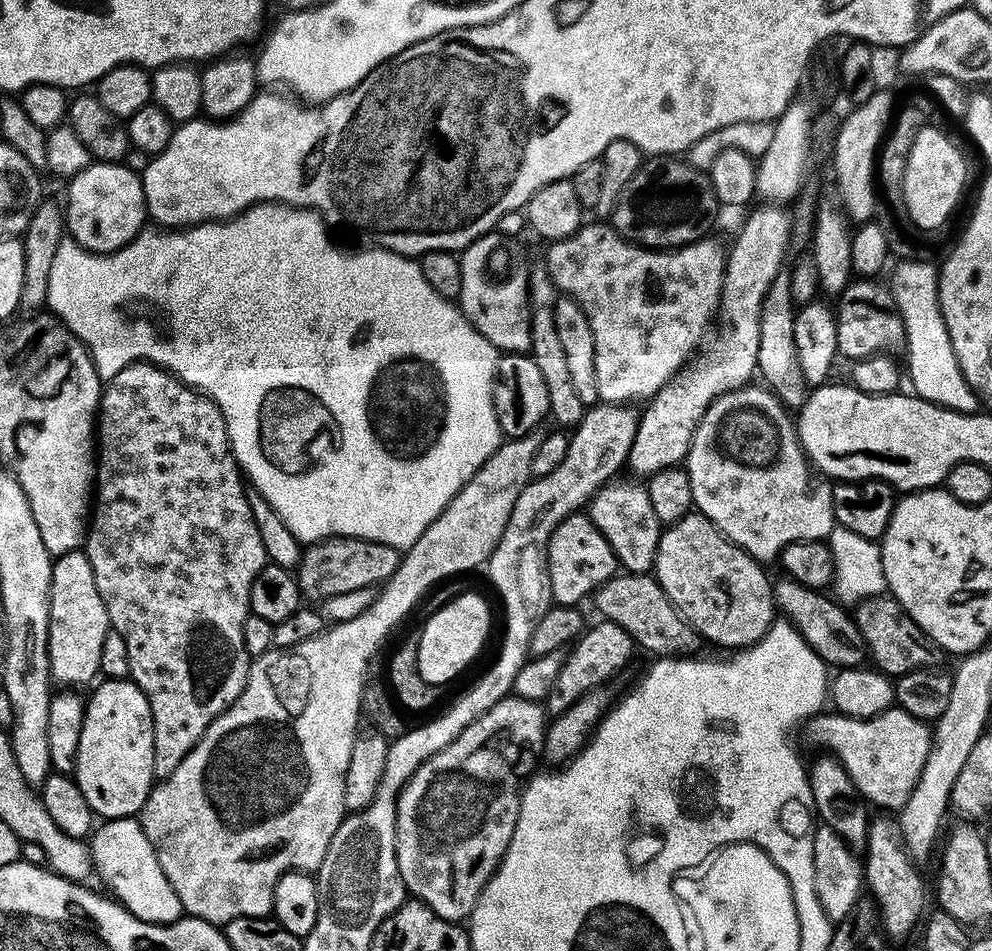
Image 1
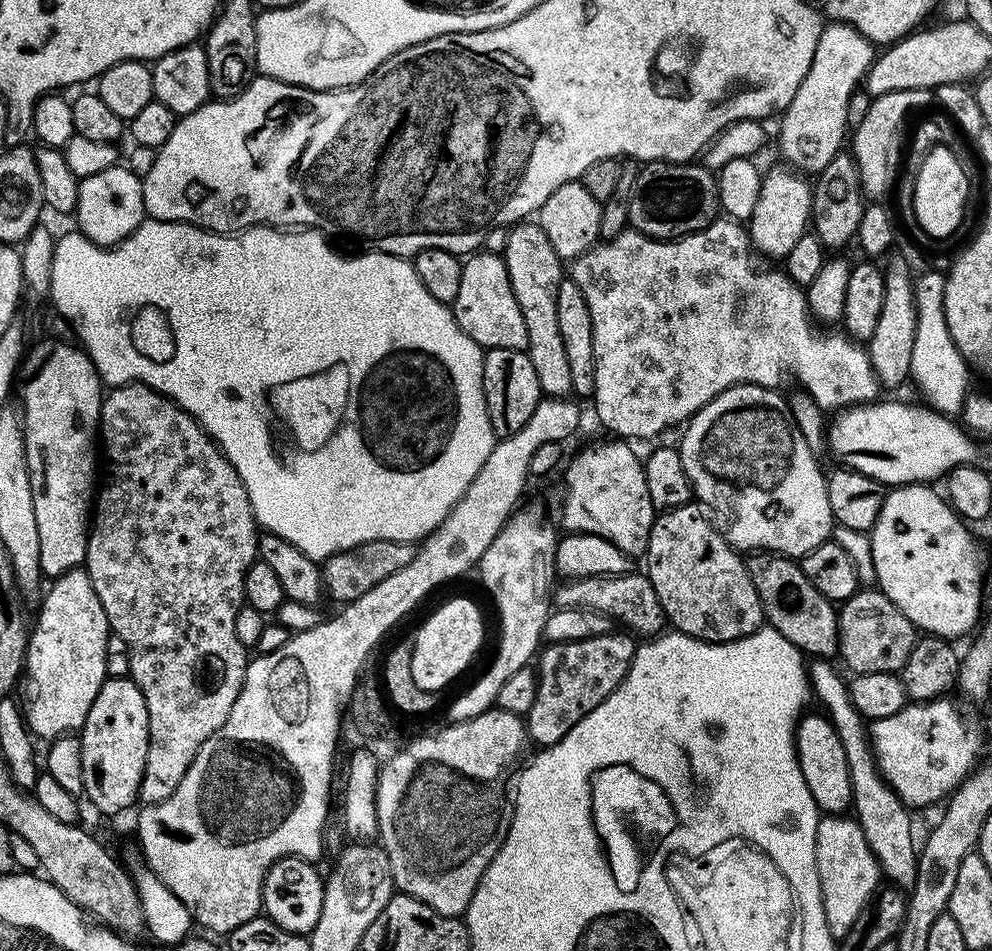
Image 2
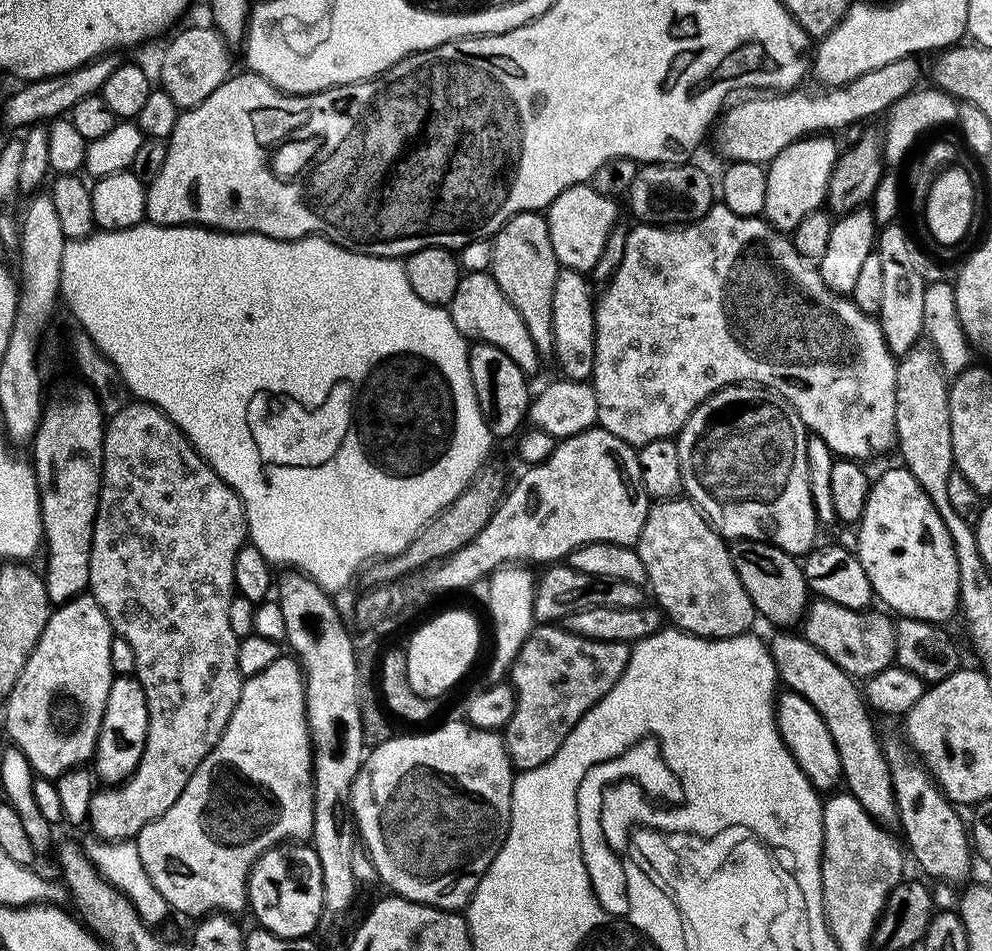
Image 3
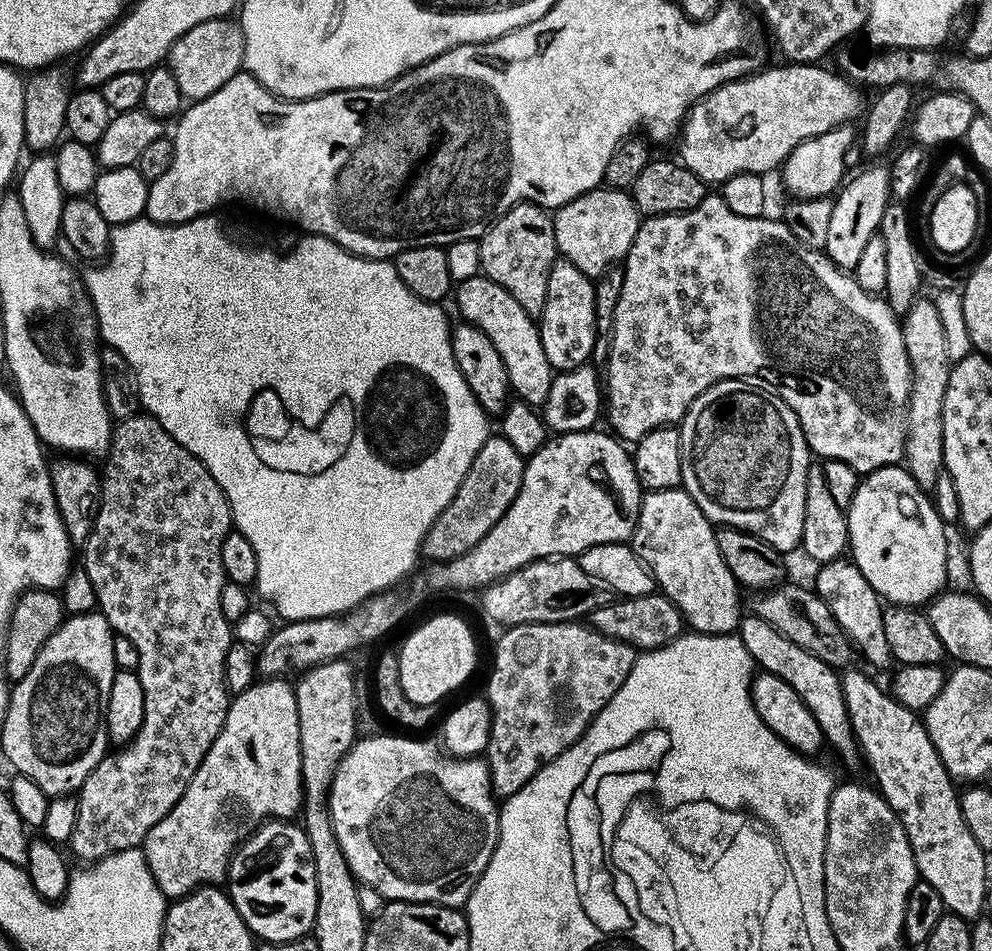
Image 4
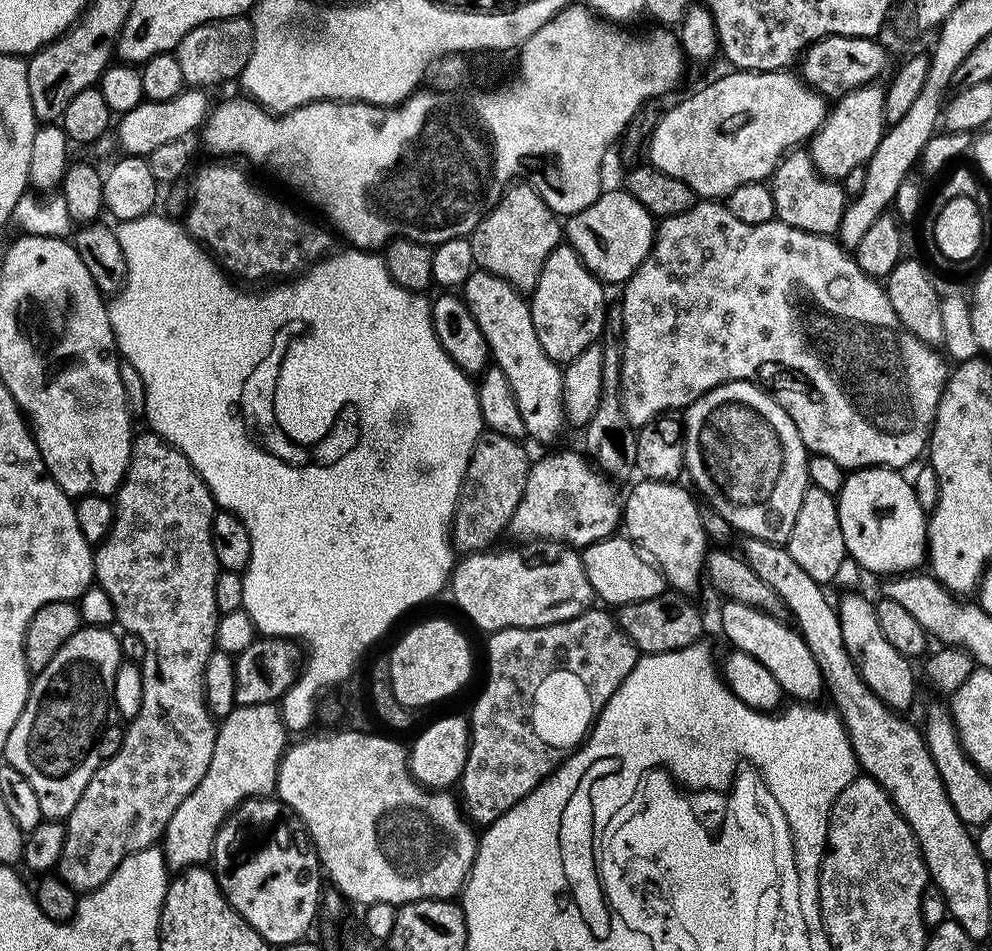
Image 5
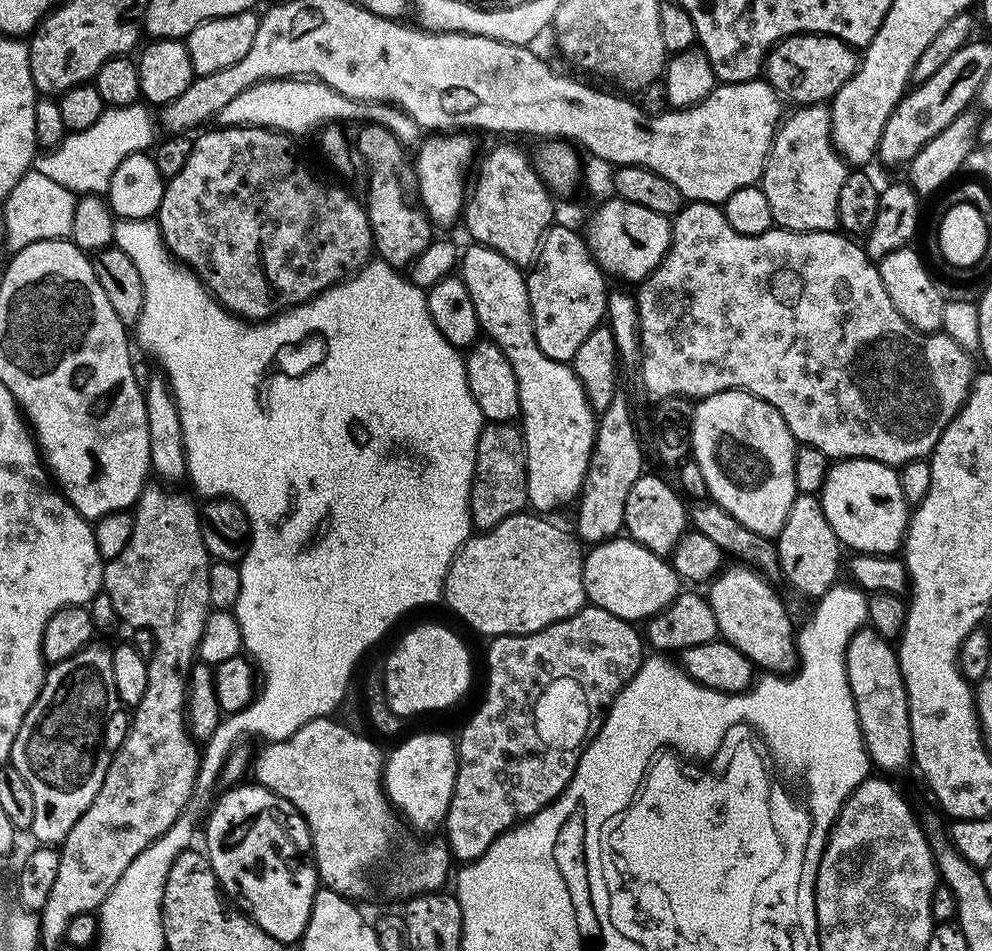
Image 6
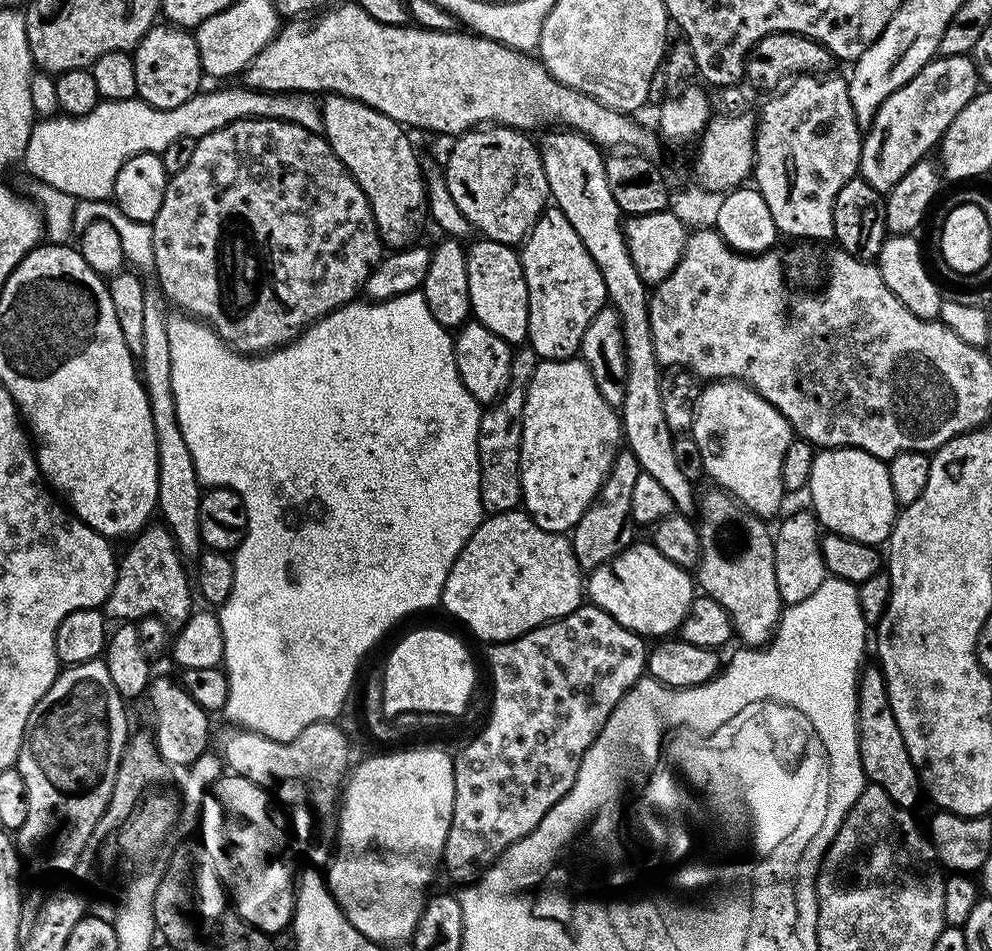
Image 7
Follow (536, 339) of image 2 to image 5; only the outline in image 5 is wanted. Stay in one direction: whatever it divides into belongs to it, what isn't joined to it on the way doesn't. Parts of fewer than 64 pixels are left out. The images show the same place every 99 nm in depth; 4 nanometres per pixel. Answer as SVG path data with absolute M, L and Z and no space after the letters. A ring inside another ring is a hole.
M516 182L505 188L497 204L485 212L470 239L477 269L510 282L521 294L531 294L538 286L542 262L550 258L550 250L562 243L562 224L531 184Z

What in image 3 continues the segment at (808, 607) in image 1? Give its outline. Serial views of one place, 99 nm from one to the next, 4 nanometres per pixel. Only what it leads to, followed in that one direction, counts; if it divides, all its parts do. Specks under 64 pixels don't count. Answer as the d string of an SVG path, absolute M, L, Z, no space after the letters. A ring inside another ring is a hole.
M760 540L735 541L731 545L729 552L739 581L742 582L743 589L749 594L752 605L755 606L759 615L766 617L768 621L778 628L792 628L794 627L792 625L795 623L797 625L803 619L810 602L810 589L805 580L803 565L797 557L767 541Z

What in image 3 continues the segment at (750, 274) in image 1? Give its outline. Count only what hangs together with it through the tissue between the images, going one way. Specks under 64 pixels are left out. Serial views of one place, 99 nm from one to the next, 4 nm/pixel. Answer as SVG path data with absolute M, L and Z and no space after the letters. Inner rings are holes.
M828 134L805 136L782 149L767 165L763 215L773 228L785 234L791 233L792 229L798 226L798 222L802 222L802 218L806 218L806 214L817 211L817 209L827 201L830 174L834 170L836 157L838 155L838 147L836 148L836 144L832 139L833 137Z

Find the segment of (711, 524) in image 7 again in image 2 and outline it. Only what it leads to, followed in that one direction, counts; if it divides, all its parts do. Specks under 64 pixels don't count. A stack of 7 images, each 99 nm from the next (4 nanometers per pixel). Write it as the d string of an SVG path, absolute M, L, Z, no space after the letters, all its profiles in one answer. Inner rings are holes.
M817 659L816 665L808 668L811 691L820 699L819 707L823 709L829 720L836 727L838 738L842 738L842 750L846 750L846 766L850 766L850 786L852 787L851 811L860 823L862 834L866 834L866 842L870 842L870 850L880 863L880 871L888 876L893 885L901 889L911 889L916 881L916 862L918 859L918 840L912 837L912 816L907 804L903 804L898 794L886 783L878 770L876 759L872 753L870 728L863 716L858 714L854 702L848 693L848 680L836 673L834 663L827 659Z

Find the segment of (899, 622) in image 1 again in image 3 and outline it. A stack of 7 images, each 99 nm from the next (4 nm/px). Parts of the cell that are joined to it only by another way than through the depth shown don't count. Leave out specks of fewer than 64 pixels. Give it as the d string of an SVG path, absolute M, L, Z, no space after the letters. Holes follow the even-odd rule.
M813 599L807 606L802 620L802 635L810 641L830 662L853 678L867 678L893 667L896 659L896 625L887 611L872 612L838 606L829 600Z

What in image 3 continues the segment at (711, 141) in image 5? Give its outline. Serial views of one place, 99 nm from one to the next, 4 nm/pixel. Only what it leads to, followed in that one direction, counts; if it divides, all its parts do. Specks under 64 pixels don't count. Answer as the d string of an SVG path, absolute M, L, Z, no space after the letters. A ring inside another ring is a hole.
M916 58L890 62L890 66L870 70L870 74L854 78L843 88L828 88L821 96L789 90L779 94L756 94L753 100L733 103L715 125L716 144L729 156L729 161L767 165L782 149L798 139L813 134L832 134L835 128L848 128L879 112L880 115L887 113L894 102L907 96L921 83L920 62Z

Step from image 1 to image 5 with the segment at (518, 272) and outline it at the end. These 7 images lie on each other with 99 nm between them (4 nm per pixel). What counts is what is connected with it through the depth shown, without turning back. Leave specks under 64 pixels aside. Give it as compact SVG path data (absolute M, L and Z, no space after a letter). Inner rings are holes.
M483 270L472 272L466 278L462 295L470 314L474 314L474 322L478 322L478 330L482 330L482 338L486 338L495 367L510 378L514 398L518 398L518 410L522 410L525 433L544 444L550 443L566 428L564 374L561 365L555 364L546 350L542 350L538 334L534 334L529 301L510 282Z

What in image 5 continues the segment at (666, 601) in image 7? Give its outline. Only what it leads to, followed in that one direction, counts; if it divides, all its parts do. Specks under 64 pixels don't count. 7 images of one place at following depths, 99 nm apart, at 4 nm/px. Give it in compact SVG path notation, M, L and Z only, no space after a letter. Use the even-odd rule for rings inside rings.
M613 534L604 540L589 544L583 549L582 555L584 573L597 601L605 600L608 604L619 606L662 596L666 591L664 576L660 569L645 558L640 549L623 535Z

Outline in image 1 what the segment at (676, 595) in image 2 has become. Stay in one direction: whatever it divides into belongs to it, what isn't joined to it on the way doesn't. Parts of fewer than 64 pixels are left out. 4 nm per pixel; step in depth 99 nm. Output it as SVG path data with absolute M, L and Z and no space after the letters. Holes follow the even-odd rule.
M691 511L678 522L667 525L661 531L654 575L670 602L680 611L684 621L705 641L721 644L727 650L751 648L768 633L778 609L773 600L773 581L764 573L765 565L749 552L743 552L737 544L727 540L718 529L698 511Z

